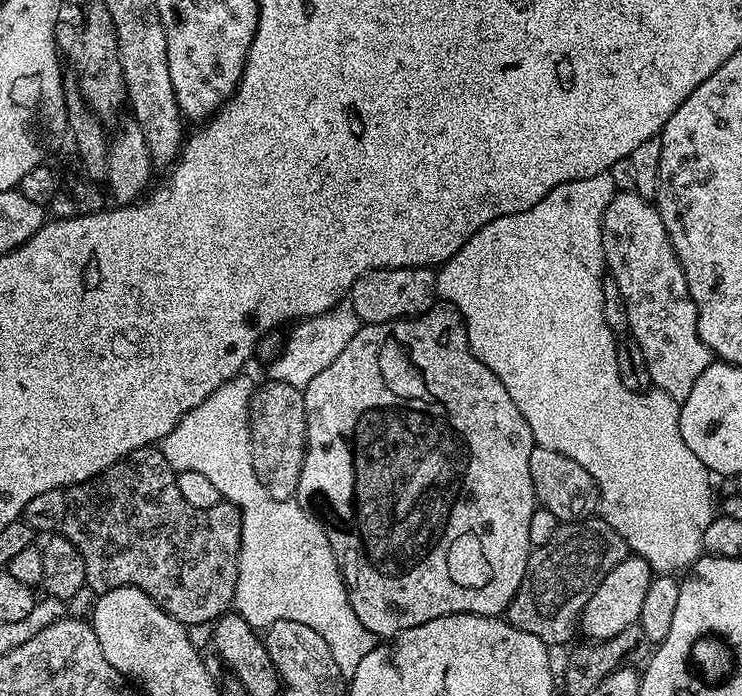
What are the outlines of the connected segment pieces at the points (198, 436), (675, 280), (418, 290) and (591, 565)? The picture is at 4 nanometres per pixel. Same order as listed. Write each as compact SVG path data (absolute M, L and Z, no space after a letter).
M241 374L218 386L218 390L214 390L214 394L206 398L206 402L194 406L194 410L190 410L180 419L178 426L174 426L174 430L170 430L170 434L166 434L163 440L159 441L158 447L173 473L206 474L206 479L218 489L221 498L240 511L242 538L235 611L240 613L240 617L251 628L257 630L267 630L279 620L302 622L302 626L310 626L310 630L322 634L326 646L330 646L330 654L334 657L334 662L338 662L340 673L345 678L350 678L354 670L358 670L358 662L362 662L362 658L366 658L366 654L370 654L370 650L376 648L378 637L366 630L362 622L358 622L358 614L354 614L348 601L348 587L344 584L344 576L340 573L336 555L319 520L301 508L295 499L270 498L262 482L258 482L252 465L252 453L248 451L248 407L252 401L253 389L248 388L246 377L247 375Z
M617 192L610 206L606 206L606 214L600 219L600 225L606 272L617 283L622 298L625 299L626 312L629 314L628 332L631 339L638 342L642 355L646 358L646 370L650 370L652 388L682 402L690 395L702 370L713 363L714 357L698 334L696 303L694 298L690 298L686 274L674 254L660 212L653 201L642 198L637 192Z
M379 268L353 282L350 303L364 324L420 316L437 303L436 272L431 268Z
M589 518L579 522L564 522L557 527L555 534L542 545L539 545L528 557L528 569L524 575L518 594L508 604L506 619L518 630L534 634L543 644L555 646L564 644L572 635L577 635L580 615L584 612L586 602L590 602L594 590L602 586L602 578L630 555L626 542L618 530L614 530L603 518Z

